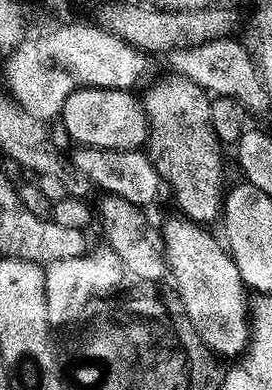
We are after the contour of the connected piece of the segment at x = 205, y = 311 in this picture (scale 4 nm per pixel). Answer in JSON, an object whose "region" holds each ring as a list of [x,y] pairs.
{"region":[[[184,216],[176,217],[166,220],[165,226],[160,227],[160,234],[165,243],[166,262],[173,272],[173,282],[175,287],[177,286],[178,296],[181,297],[180,309],[183,311],[183,317],[195,328],[203,344],[212,350],[214,355],[222,359],[223,357],[236,359],[246,353],[251,342],[251,298],[249,302],[246,284],[236,267],[235,260],[219,238],[218,241],[213,235],[208,234],[205,231],[208,229],[204,225],[191,222]]]}

